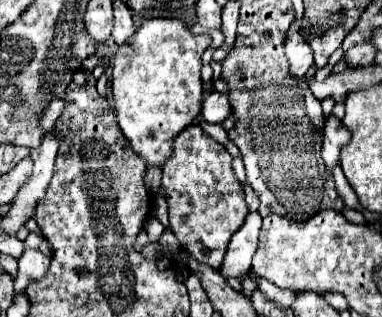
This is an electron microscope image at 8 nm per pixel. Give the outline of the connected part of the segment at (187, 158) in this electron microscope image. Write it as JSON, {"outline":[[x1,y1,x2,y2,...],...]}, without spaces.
{"outline":[[188,126,172,144,172,154,162,166,162,186,168,192,170,226,182,248,198,262,220,270,230,236,248,214,240,180,232,170,230,152,212,140,200,126]]}

